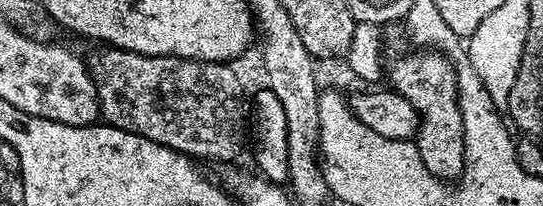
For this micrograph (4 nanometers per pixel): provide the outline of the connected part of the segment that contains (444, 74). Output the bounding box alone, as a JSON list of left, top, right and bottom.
[388,48,465,180]

